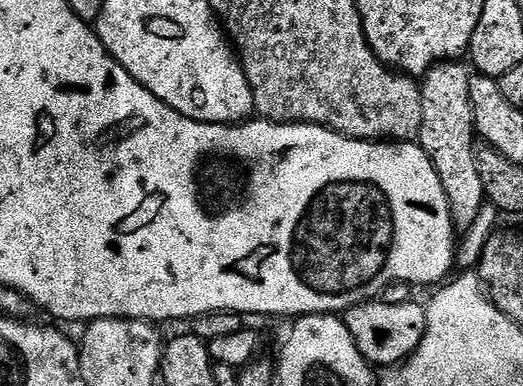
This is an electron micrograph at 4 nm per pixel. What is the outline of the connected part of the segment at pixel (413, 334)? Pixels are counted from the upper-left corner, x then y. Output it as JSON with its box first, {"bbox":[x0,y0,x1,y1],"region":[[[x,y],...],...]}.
{"bbox":[345,302,427,366],"region":[[[382,302],[358,304],[345,314],[345,323],[349,334],[357,342],[357,350],[372,366],[398,366],[410,359],[421,346],[421,338],[425,338],[427,310],[422,303],[408,302],[401,305],[385,305]]]}

